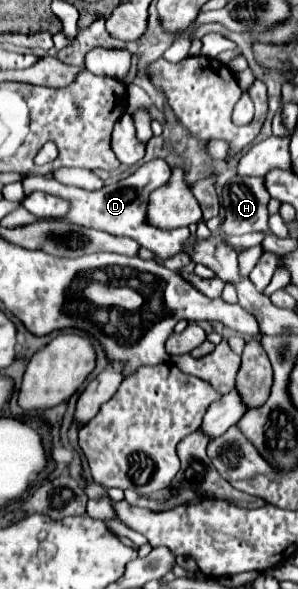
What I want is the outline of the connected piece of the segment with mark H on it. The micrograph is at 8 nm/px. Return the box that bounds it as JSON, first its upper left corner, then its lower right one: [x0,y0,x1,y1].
[223,176,269,234]

